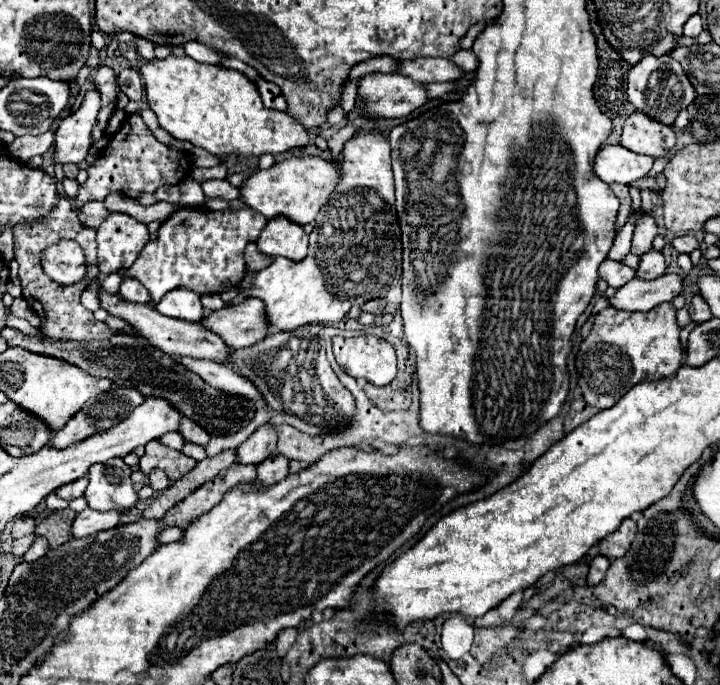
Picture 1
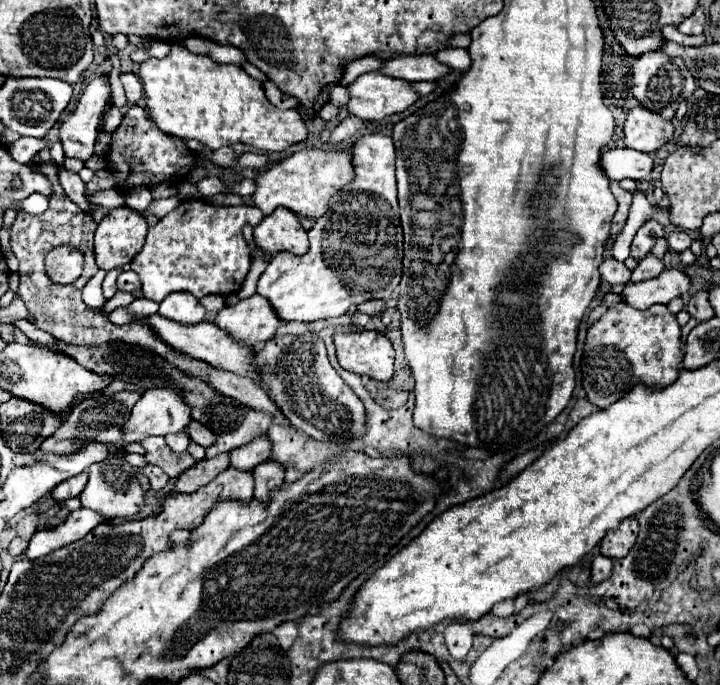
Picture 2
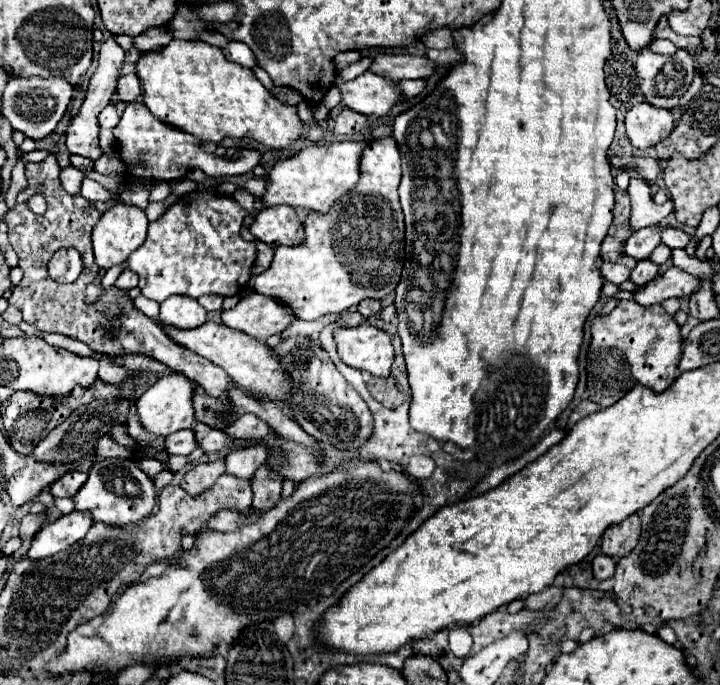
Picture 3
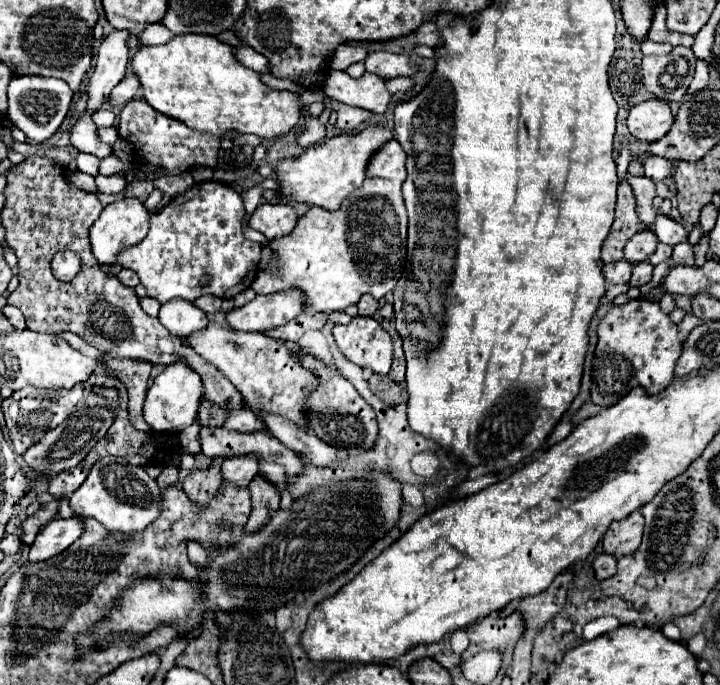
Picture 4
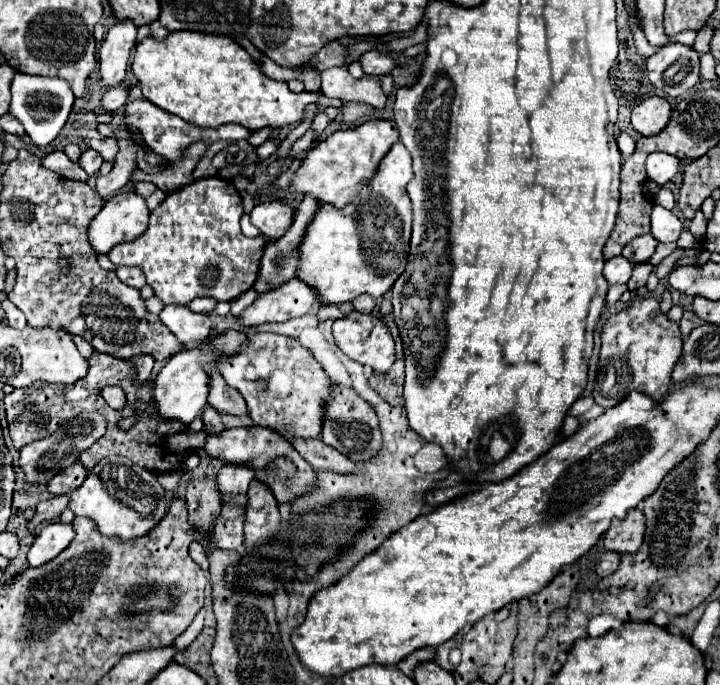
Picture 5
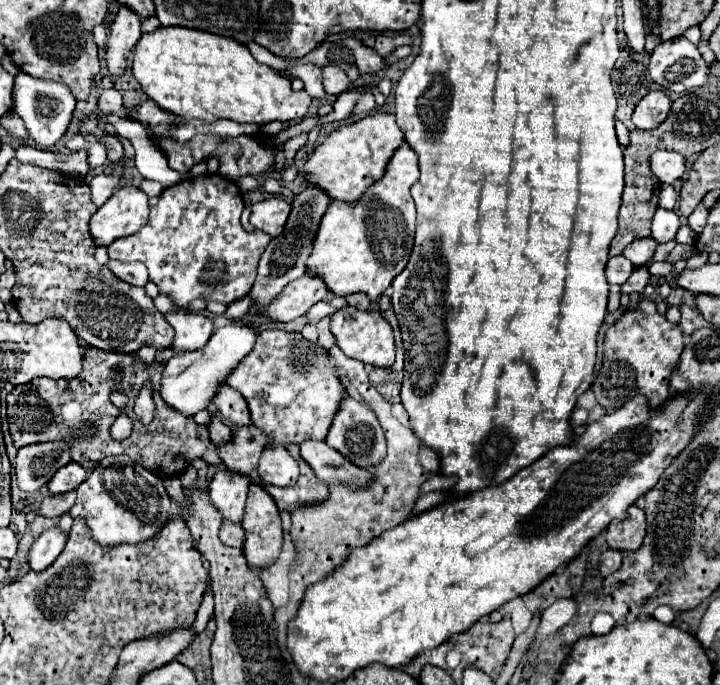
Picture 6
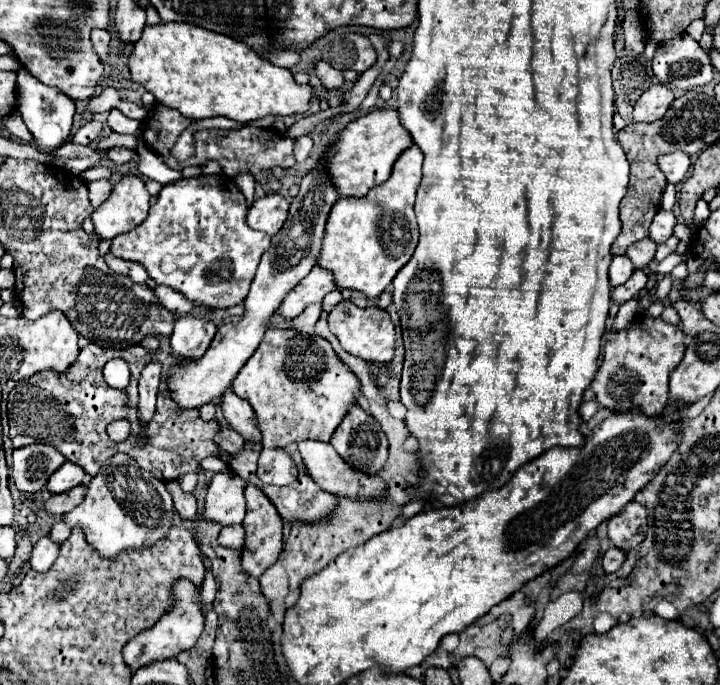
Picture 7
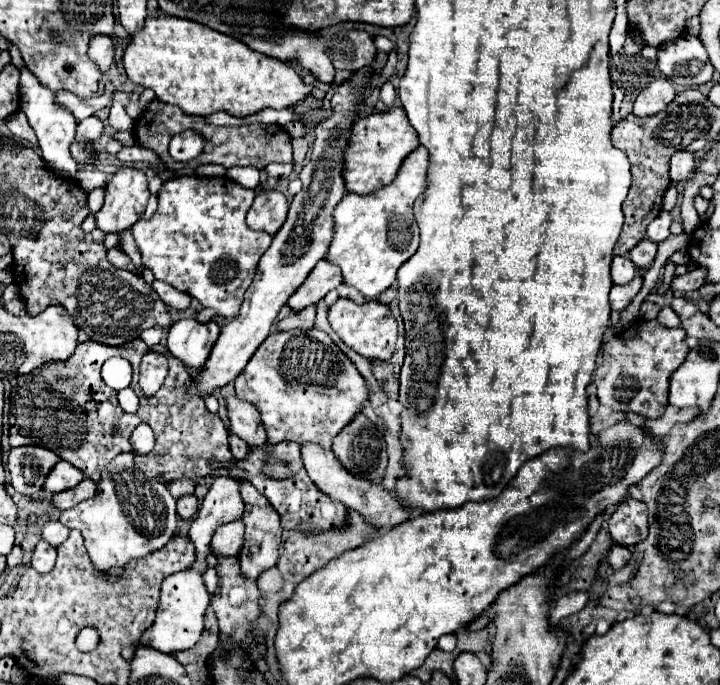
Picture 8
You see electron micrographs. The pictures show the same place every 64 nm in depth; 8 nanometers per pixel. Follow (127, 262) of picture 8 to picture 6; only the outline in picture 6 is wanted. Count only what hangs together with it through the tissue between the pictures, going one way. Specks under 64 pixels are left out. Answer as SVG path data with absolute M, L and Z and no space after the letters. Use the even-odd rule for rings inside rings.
M110 260L108 268L124 282L132 284L132 286L146 286L148 282L148 272L144 268L144 264L120 264L118 260Z

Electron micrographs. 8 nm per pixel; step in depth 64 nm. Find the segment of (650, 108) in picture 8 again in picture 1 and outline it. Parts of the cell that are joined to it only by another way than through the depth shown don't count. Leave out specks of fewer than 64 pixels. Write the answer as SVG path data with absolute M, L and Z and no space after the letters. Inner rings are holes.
M634 112L626 118L620 146L628 148L636 154L646 154L652 158L668 156L674 150L676 136L670 126L656 124L656 120L648 120L642 112Z

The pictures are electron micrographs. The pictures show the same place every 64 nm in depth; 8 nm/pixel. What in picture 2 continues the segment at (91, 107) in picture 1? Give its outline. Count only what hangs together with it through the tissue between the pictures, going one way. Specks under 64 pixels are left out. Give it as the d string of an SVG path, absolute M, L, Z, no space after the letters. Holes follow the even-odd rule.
M108 74L96 76L78 100L76 110L60 126L60 142L66 158L88 160L94 154L98 122L110 96Z

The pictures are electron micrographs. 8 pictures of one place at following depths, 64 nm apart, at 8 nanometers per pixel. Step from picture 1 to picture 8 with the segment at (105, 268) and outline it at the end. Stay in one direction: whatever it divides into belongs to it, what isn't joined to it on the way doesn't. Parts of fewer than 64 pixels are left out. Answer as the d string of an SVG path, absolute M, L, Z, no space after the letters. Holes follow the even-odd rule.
M118 170L106 188L104 206L94 216L96 228L100 228L104 234L132 228L144 214L148 198L148 180L142 170Z

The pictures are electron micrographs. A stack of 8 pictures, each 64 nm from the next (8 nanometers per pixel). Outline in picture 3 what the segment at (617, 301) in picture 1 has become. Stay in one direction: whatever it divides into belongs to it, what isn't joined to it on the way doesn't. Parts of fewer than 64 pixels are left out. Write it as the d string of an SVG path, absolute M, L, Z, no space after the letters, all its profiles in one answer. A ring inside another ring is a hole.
M670 266L662 276L646 282L644 286L634 290L634 302L636 304L660 304L668 298L682 298L682 296L690 296L692 292L696 292L700 288L700 280L690 276L688 272Z

